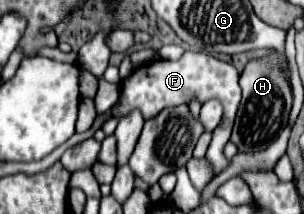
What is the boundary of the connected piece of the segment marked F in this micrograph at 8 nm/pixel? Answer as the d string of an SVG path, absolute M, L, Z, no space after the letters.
M186 51L182 55L182 59L178 59L178 61L156 61L152 65L140 67L128 79L124 79L120 85L122 87L122 91L120 91L122 103L116 107L114 117L126 115L132 109L140 109L144 119L150 119L150 117L158 115L164 107L174 107L174 105L186 103L190 97L196 97L202 103L208 99L220 99L224 105L224 117L222 117L222 123L214 129L214 137L212 137L212 143L210 143L208 155L206 155L206 159L212 167L212 175L216 177L230 165L230 159L224 157L224 147L230 141L236 109L238 109L242 97L238 77L240 77L240 73L236 71L234 65L224 63L224 61L220 61L212 55L206 55L206 53Z

